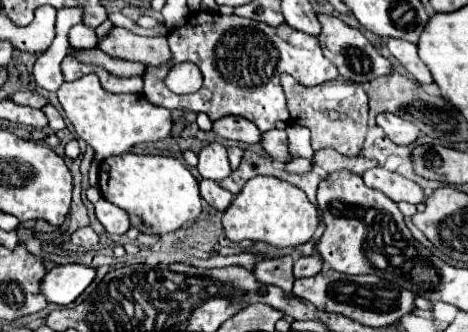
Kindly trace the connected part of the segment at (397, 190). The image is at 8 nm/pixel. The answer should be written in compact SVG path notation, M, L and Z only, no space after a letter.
M376 166L376 168L370 168L362 178L366 186L384 192L394 202L402 202L402 200L410 204L424 202L424 190L416 182L400 176L398 172L390 172L382 166Z

